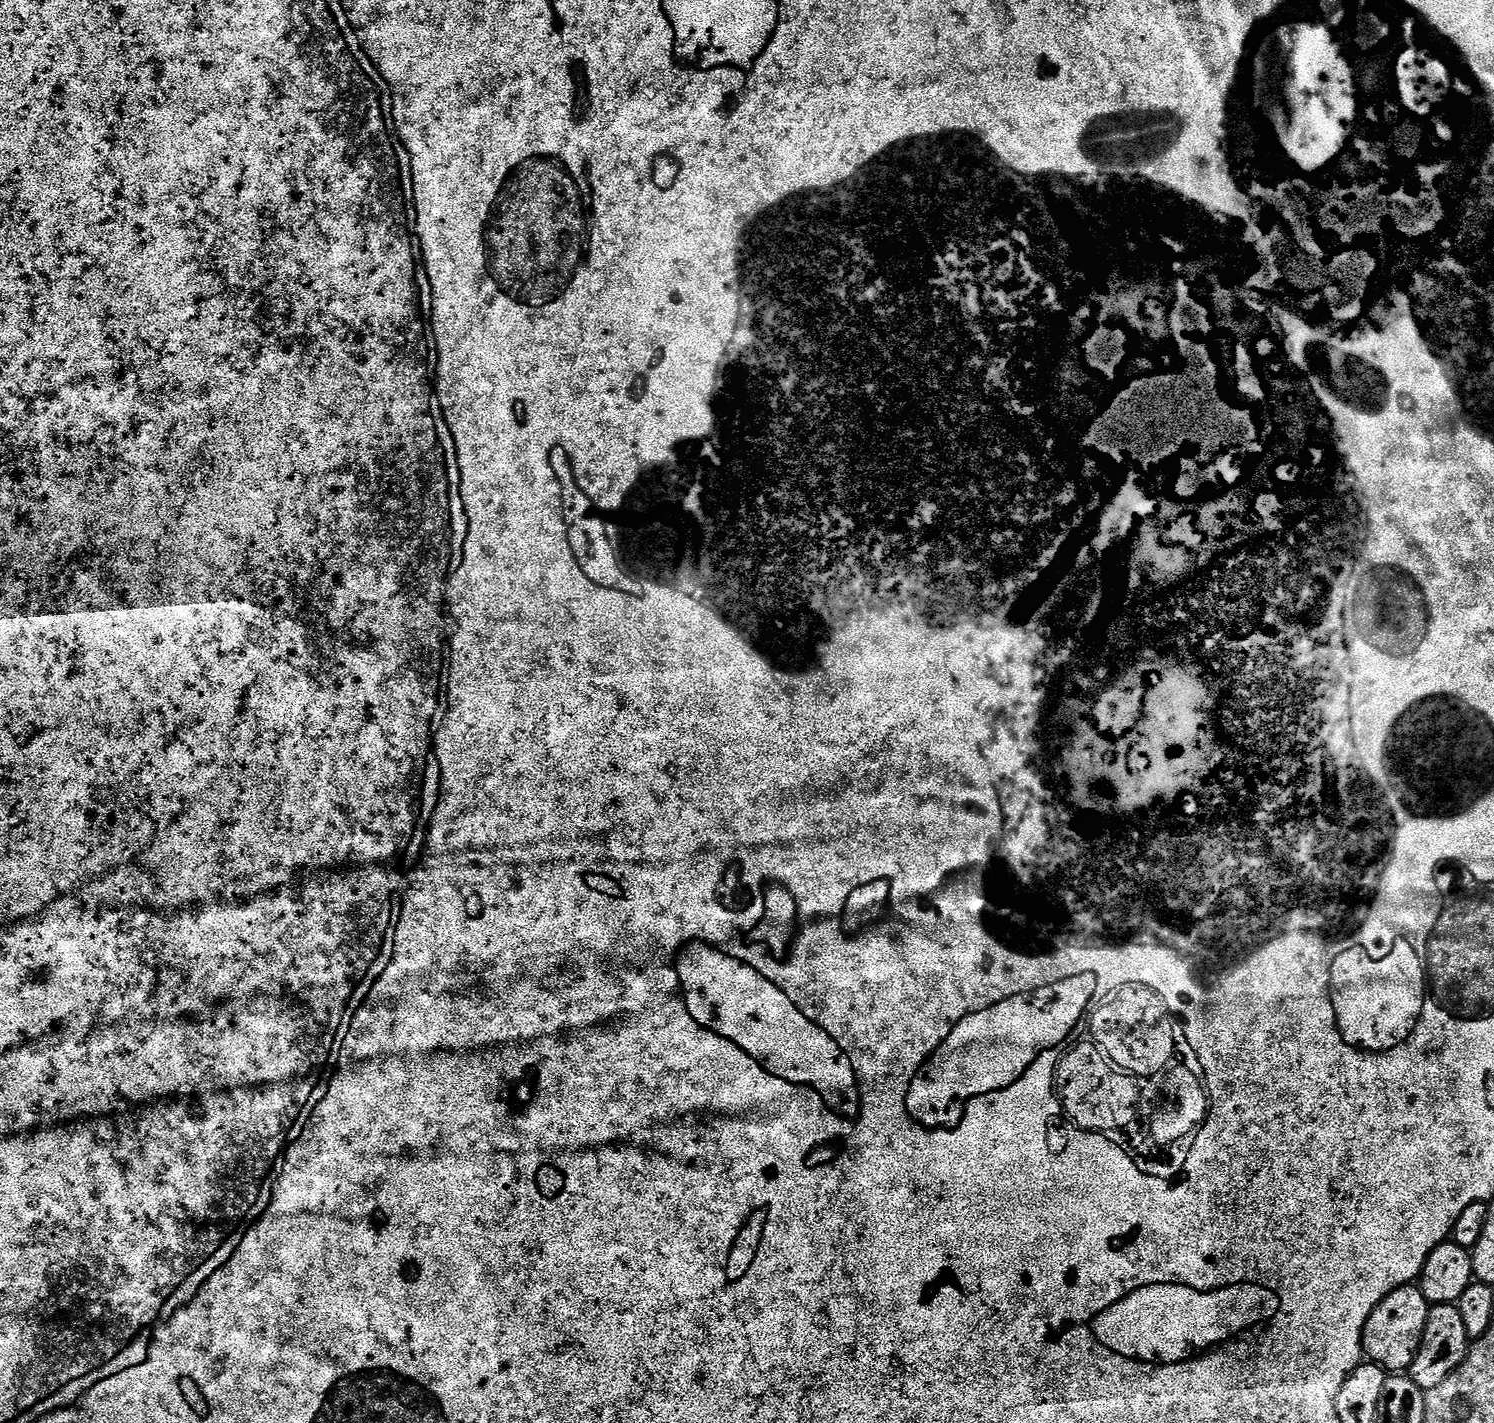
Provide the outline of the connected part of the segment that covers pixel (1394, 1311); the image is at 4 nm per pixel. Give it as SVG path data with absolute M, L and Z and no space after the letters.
M1409 1286L1394 1290L1370 1314L1364 1327L1364 1356L1389 1374L1407 1373L1414 1362L1414 1354L1418 1354L1418 1346L1422 1342L1422 1330L1426 1330L1426 1318L1429 1310L1428 1299L1420 1293L1419 1287Z

